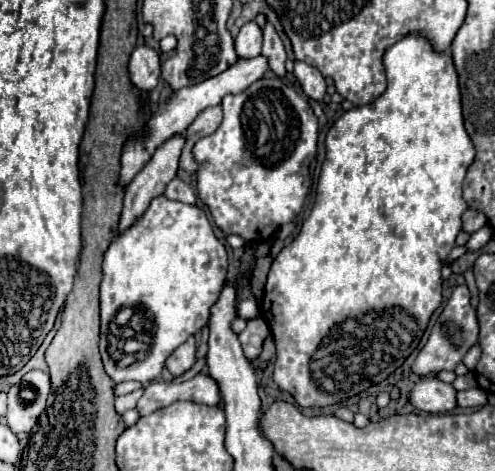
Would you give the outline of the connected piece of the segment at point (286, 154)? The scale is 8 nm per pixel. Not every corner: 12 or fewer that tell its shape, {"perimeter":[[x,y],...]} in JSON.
{"perimeter":[[278,77],[222,99],[198,197],[262,243],[302,211],[318,121]]}

